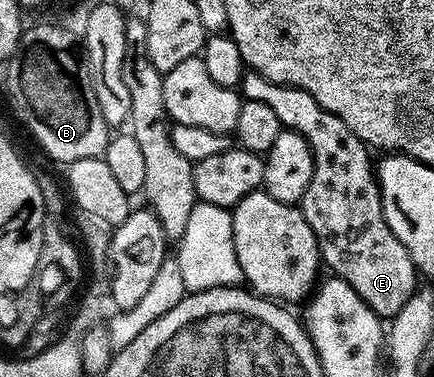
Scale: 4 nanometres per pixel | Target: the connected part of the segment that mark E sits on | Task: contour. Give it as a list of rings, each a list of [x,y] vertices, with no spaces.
[[[249,70],[240,80],[238,91],[244,99],[262,101],[262,105],[270,105],[281,128],[296,131],[310,145],[314,157],[314,173],[298,206],[303,211],[310,229],[314,229],[323,266],[327,270],[329,267],[332,270],[329,272],[335,278],[346,281],[346,285],[350,285],[350,289],[354,289],[354,293],[358,293],[358,297],[362,297],[362,301],[366,301],[366,305],[370,305],[372,312],[379,315],[381,320],[395,319],[402,305],[406,305],[406,301],[410,301],[410,297],[418,290],[418,272],[410,253],[402,245],[402,241],[394,237],[390,225],[386,225],[384,220],[380,184],[376,182],[374,159],[372,163],[371,157],[368,156],[369,148],[348,128],[342,117],[322,109],[322,105],[318,105],[318,101],[314,101],[308,91],[289,87],[286,83],[275,83],[254,70]]]

